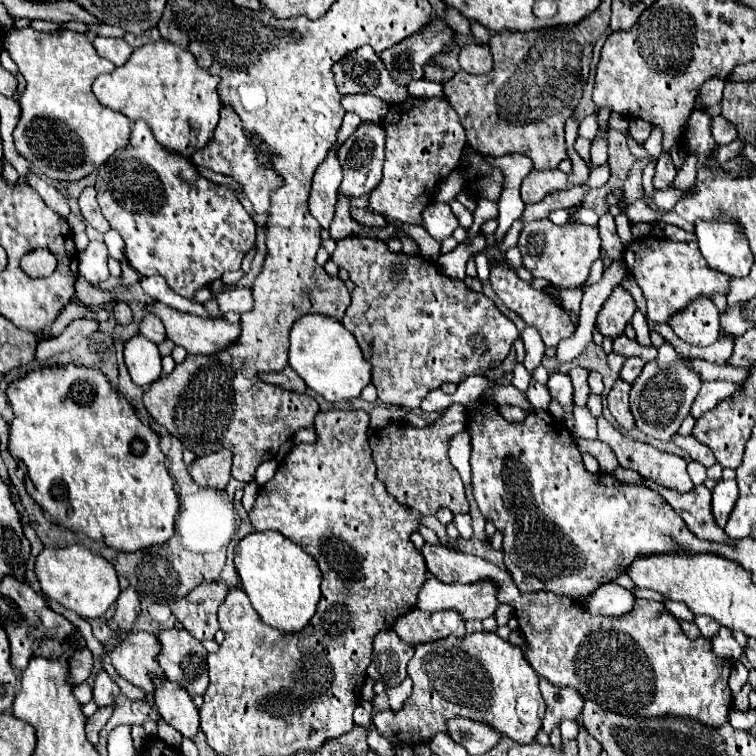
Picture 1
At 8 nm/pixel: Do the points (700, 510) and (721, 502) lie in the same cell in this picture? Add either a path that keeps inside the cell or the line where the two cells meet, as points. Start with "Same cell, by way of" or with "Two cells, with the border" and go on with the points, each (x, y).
Two cells, with the border (711, 491), (712, 516), (714, 516), (715, 523), (720, 528), (724, 529)

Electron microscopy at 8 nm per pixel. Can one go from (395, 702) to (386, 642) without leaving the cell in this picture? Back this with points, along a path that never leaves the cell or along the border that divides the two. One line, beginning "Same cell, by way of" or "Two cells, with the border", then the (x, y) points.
Two cells, with the border (387, 689), (391, 687), (396, 687), (398, 686), (398, 684), (401, 684), (406, 679), (407, 675)

